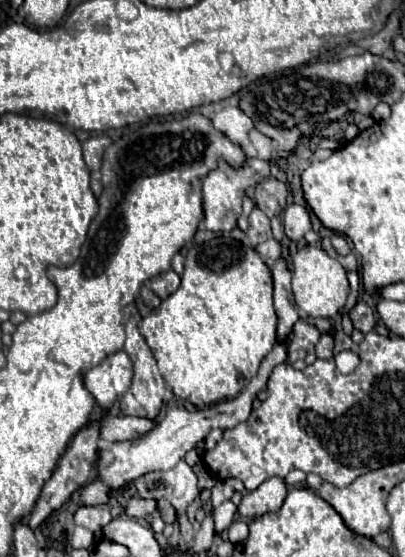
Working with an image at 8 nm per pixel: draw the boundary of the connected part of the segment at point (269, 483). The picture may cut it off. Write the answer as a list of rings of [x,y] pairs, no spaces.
[[[271,477],[265,483],[261,483],[255,491],[249,491],[243,495],[243,501],[239,503],[239,515],[245,519],[259,517],[263,513],[277,511],[279,505],[283,505],[287,497],[287,487],[281,477]]]

